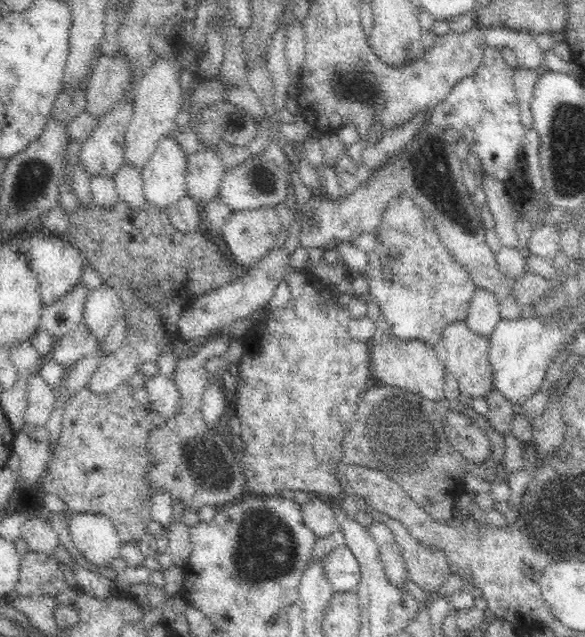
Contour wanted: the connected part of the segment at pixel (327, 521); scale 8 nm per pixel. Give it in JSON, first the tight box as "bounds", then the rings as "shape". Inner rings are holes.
{"bounds":[300,498,340,537],"shape":[[[309,498],[303,505],[300,505],[305,525],[318,537],[329,537],[333,531],[340,529],[334,505],[322,500]]]}

